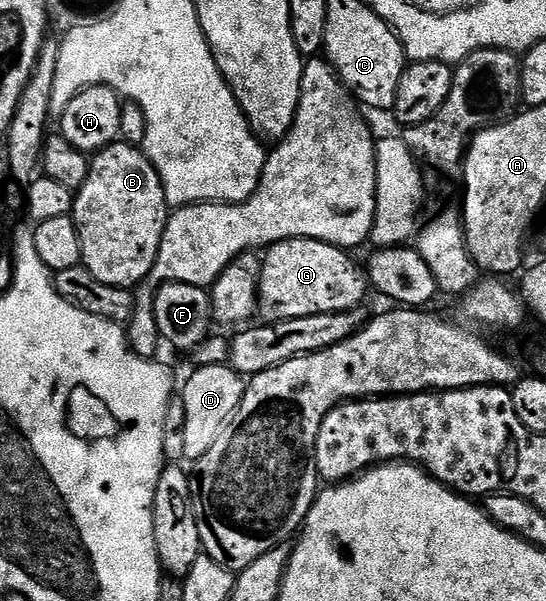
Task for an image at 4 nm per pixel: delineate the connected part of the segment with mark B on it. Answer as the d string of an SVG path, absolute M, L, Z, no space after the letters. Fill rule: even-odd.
M116 140L104 150L98 151L90 159L90 163L89 176L82 188L75 194L73 211L73 217L81 236L82 265L86 266L89 272L93 272L93 276L97 276L101 284L138 287L150 279L159 249L163 247L163 233L169 217L169 203L163 181L157 168L140 147L130 146L122 140Z

